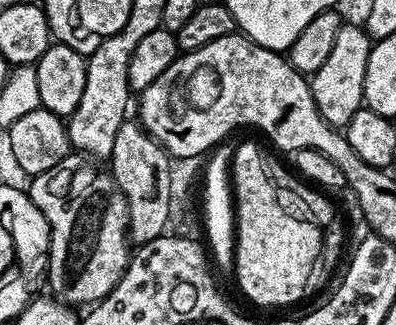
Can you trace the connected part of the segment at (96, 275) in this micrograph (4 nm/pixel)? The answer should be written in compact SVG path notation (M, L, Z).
M71 152L66 158L60 160L58 164L48 169L48 172L40 172L33 175L28 191L30 198L36 204L36 208L40 208L40 212L45 216L50 225L50 252L48 255L48 275L50 274L49 293L57 298L59 302L64 302L71 308L79 308L78 306L86 308L95 302L99 302L101 298L106 298L108 292L112 292L112 288L120 280L122 273L126 271L126 264L129 262L132 253L132 246L128 241L128 208L126 207L126 198L114 182L114 175L110 173L109 169L102 167L101 170L98 166L101 165L97 161L91 160L81 153Z

